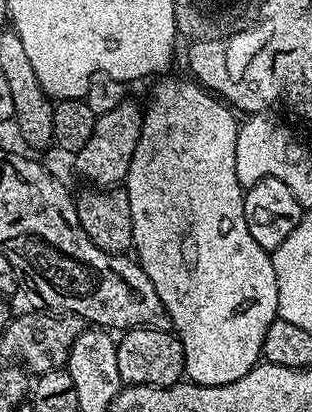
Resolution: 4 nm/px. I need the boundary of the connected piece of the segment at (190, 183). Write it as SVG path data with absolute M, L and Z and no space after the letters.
M161 78L157 84L157 92L161 96L157 96L153 101L150 102L149 108L144 109L143 119L141 122L141 133L139 134L139 146L135 146L135 158L131 162L129 172L125 175L123 181L123 187L126 194L131 198L131 222L133 223L133 248L135 249L135 259L140 264L142 270L147 274L147 278L151 278L151 282L155 286L155 294L159 294L161 299L161 306L164 315L169 316L169 320L172 331L175 333L178 340L181 341L183 346L183 358L185 359L185 376L194 384L202 384L208 388L222 388L225 384L235 382L239 378L243 378L243 374L247 374L252 370L257 363L262 359L261 347L265 341L265 335L267 330L271 326L271 322L278 319L277 315L277 287L275 286L275 266L273 265L272 255L263 246L259 246L259 242L255 242L255 238L251 238L251 230L247 230L247 218L243 214L243 202L245 201L245 193L243 186L239 182L239 178L236 177L235 170L235 154L236 154L236 138L239 127L239 120L236 120L234 109L229 106L224 100L218 98L210 91L206 91L201 84L194 82L192 79L186 78L187 80L165 80L169 78Z

